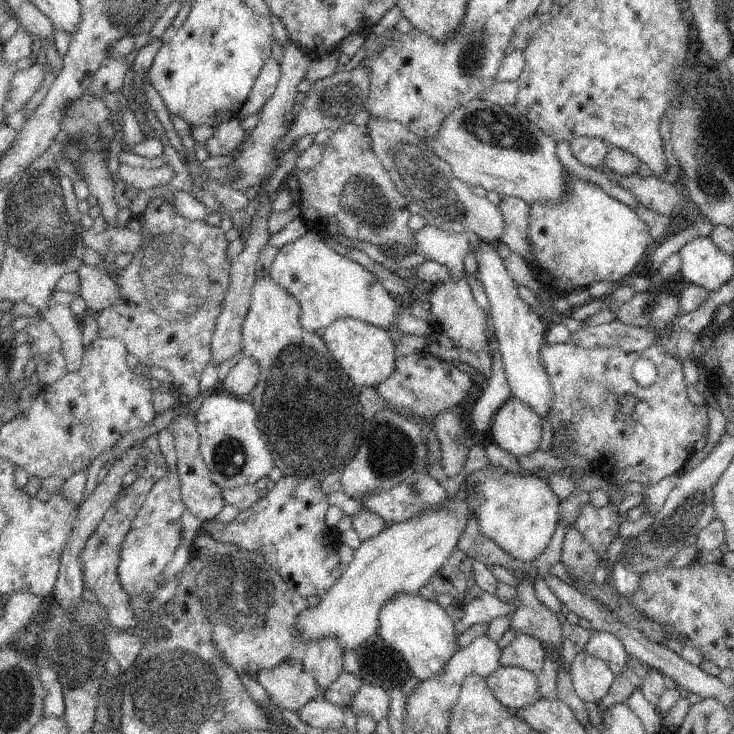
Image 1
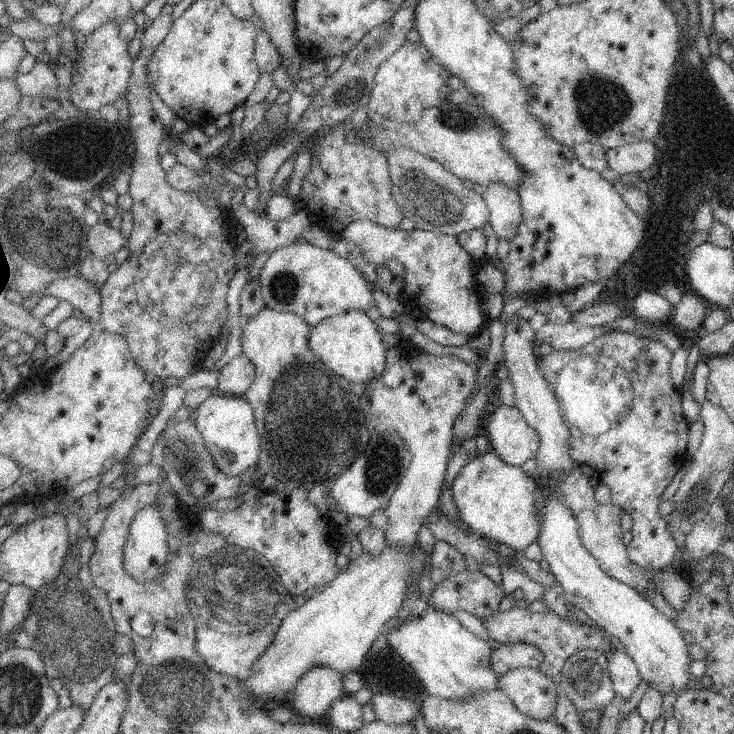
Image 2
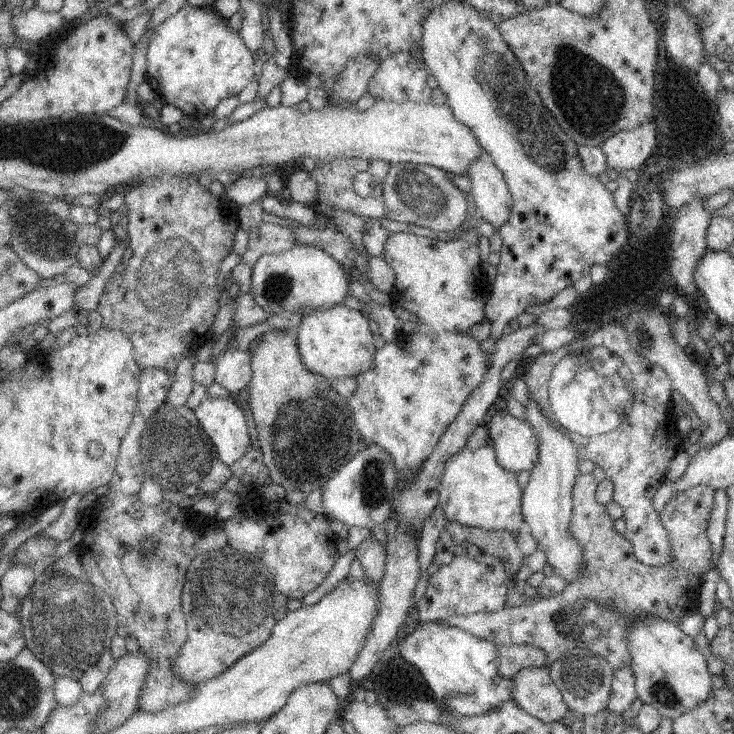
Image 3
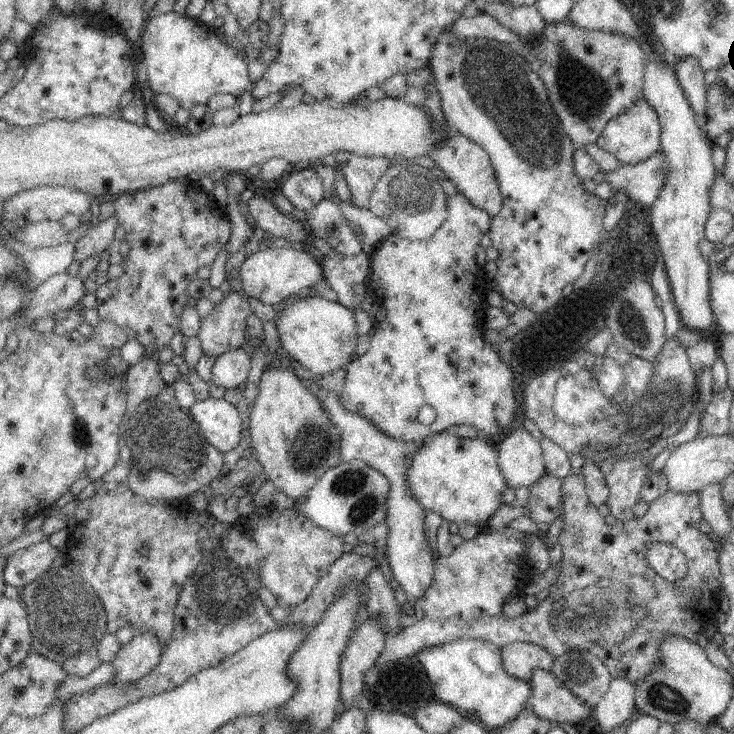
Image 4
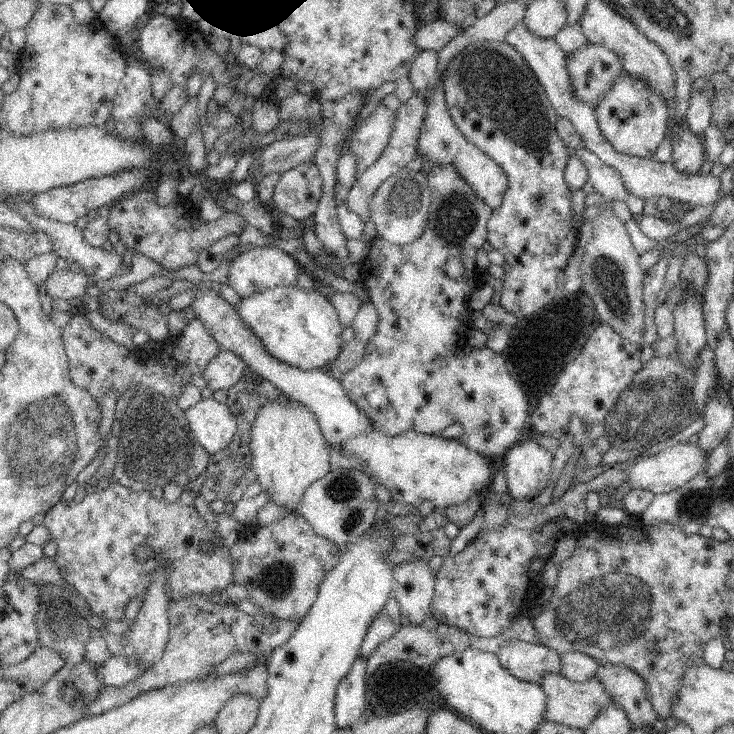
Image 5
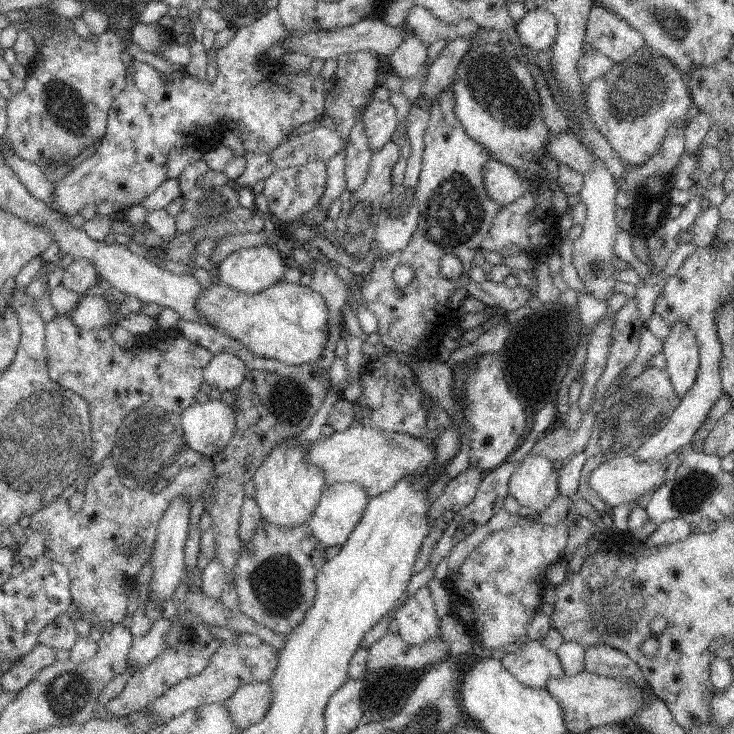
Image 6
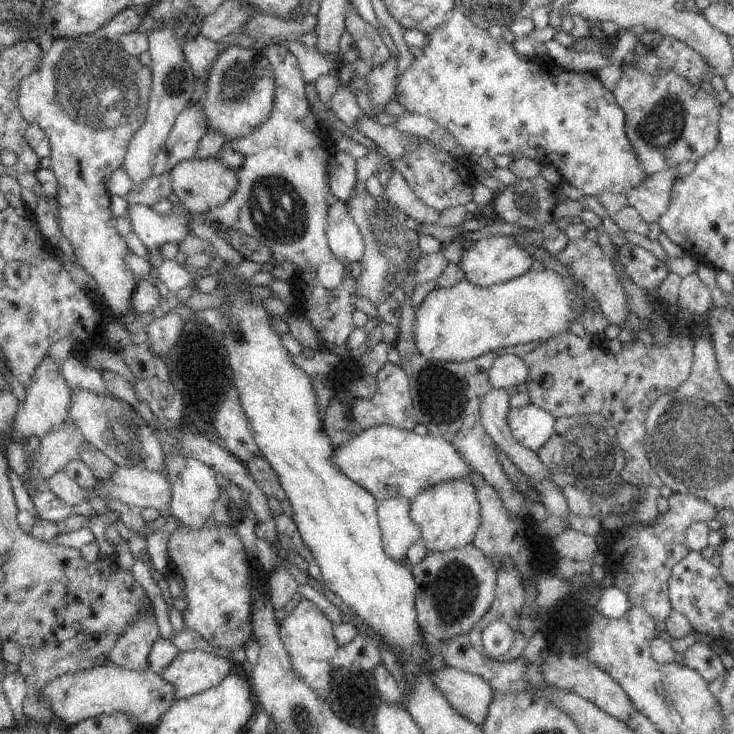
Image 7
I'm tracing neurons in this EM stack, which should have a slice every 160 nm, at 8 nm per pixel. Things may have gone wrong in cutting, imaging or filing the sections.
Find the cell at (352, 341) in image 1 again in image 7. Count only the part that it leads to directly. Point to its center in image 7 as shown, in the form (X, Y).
(455, 324)

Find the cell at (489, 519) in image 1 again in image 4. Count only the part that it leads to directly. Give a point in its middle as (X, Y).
(458, 478)

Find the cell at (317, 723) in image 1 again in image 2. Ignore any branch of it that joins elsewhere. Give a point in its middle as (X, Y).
(347, 715)

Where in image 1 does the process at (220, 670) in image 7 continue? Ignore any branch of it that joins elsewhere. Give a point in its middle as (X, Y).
(526, 652)

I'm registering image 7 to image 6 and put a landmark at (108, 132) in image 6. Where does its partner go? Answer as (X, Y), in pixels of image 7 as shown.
(625, 132)

